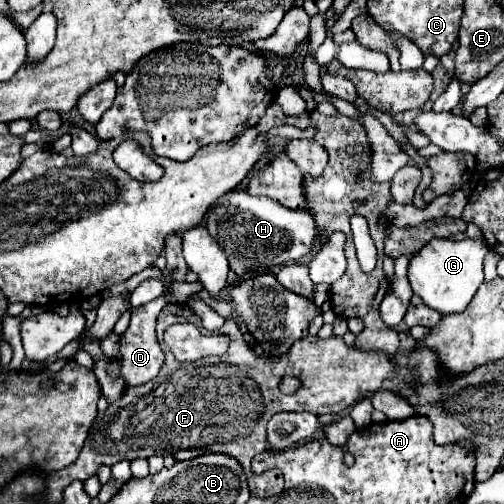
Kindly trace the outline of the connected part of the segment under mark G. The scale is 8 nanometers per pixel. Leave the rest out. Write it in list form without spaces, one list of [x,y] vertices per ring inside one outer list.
[[[483,236],[465,238],[461,242],[449,238],[433,238],[409,260],[407,268],[409,286],[413,294],[421,296],[429,308],[439,310],[443,316],[463,312],[471,298],[475,296],[479,284],[483,282],[483,258],[487,252],[489,246]]]

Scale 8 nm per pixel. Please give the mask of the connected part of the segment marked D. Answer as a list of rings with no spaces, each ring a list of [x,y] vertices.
[[[171,282],[171,288],[169,288],[169,294],[163,294],[159,298],[155,298],[153,302],[147,302],[145,306],[141,308],[135,308],[131,310],[131,324],[127,328],[127,332],[121,335],[120,348],[117,354],[117,361],[120,366],[121,374],[123,374],[123,380],[125,380],[125,386],[141,386],[149,380],[153,380],[161,366],[163,366],[163,360],[165,360],[165,354],[157,342],[157,334],[155,334],[155,322],[161,314],[161,310],[169,304],[169,302],[185,302],[189,294],[201,290],[201,282]]]

